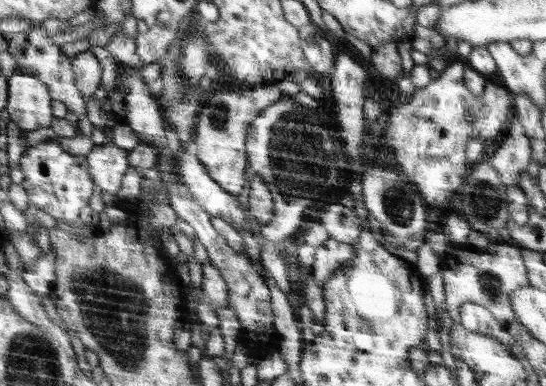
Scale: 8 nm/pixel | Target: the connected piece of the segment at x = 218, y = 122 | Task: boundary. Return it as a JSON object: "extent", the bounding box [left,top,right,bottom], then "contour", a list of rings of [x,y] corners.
{"extent":[192,84,284,192],"contour":[[[260,84],[245,89],[215,89],[207,95],[208,102],[196,118],[196,131],[192,150],[204,165],[208,174],[226,192],[240,192],[244,188],[246,168],[246,137],[252,121],[271,104],[282,99],[284,94],[276,85]]]}

